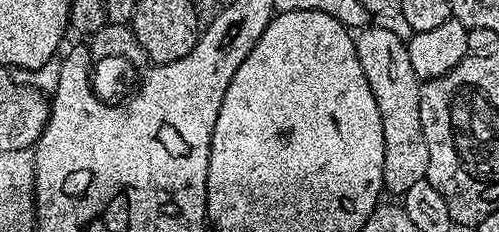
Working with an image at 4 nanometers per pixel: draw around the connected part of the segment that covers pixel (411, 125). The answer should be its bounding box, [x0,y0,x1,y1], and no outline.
[354,25,428,196]

